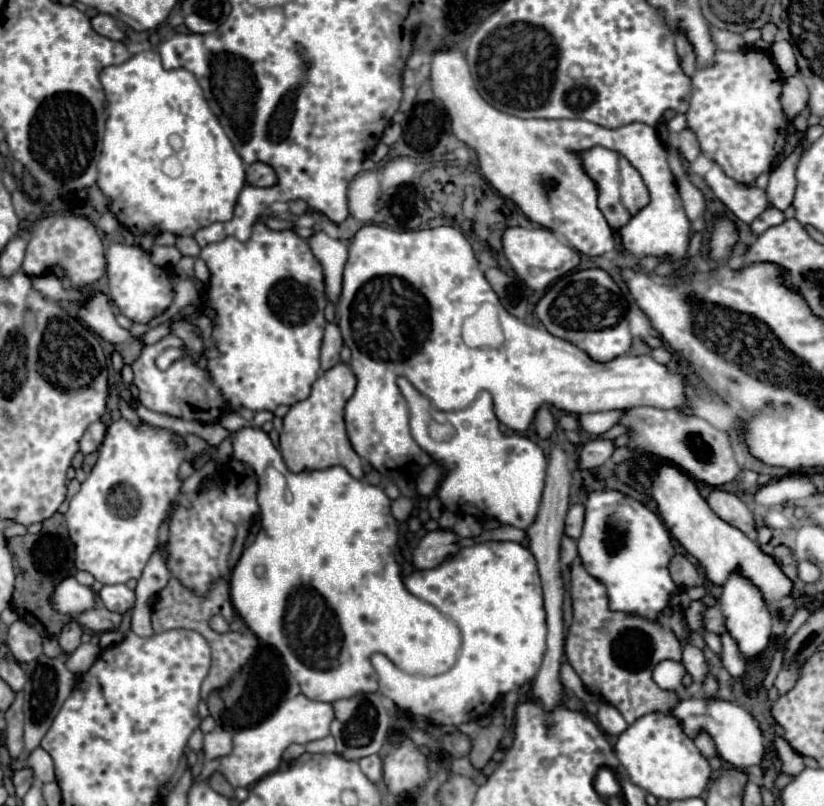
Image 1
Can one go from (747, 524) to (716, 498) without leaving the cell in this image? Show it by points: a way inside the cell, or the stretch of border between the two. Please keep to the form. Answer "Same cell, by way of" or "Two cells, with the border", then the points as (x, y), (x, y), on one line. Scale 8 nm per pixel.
Same cell, by way of (733, 514)

